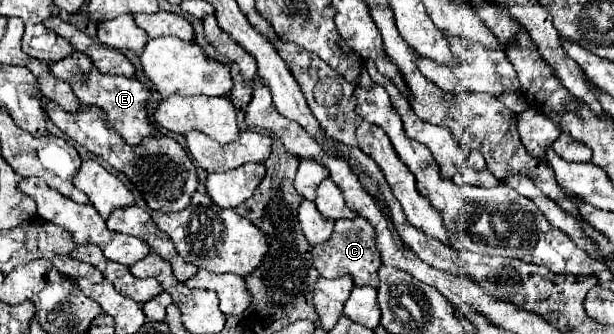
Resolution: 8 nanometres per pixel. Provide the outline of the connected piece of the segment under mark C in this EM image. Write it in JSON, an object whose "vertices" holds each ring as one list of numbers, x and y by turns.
{"vertices":[[359,215,353,219,335,221,331,239,313,249,313,261,321,277,331,279,331,277,341,277,341,275,351,275,355,285,379,287,377,269,381,267,381,255,379,255,379,249,375,247,375,229,367,219]]}

